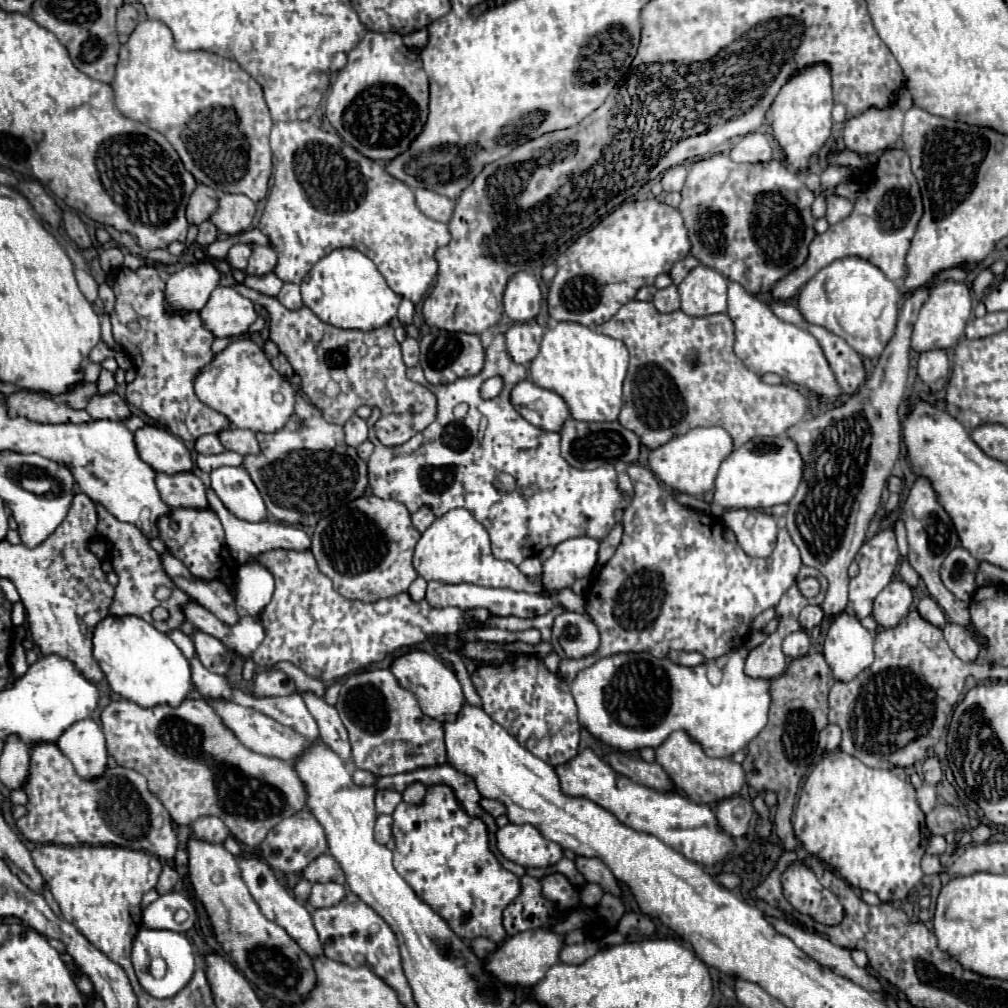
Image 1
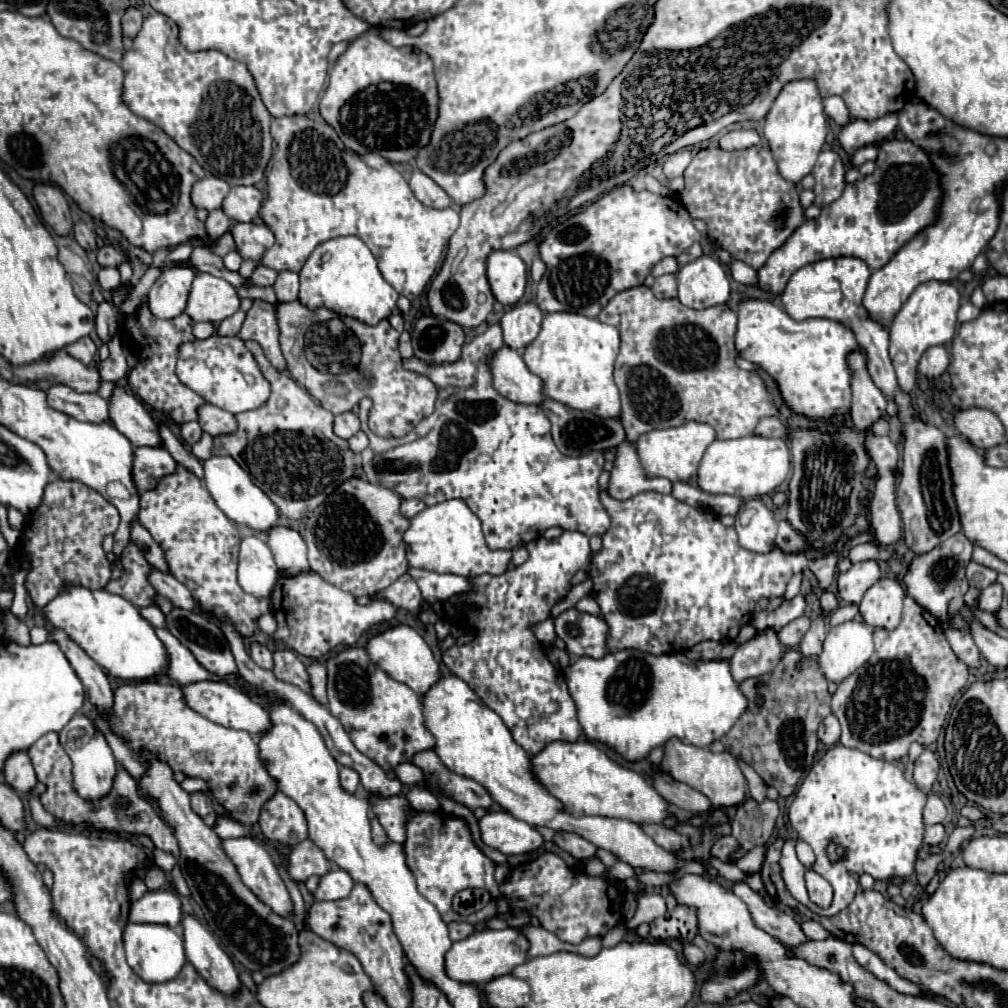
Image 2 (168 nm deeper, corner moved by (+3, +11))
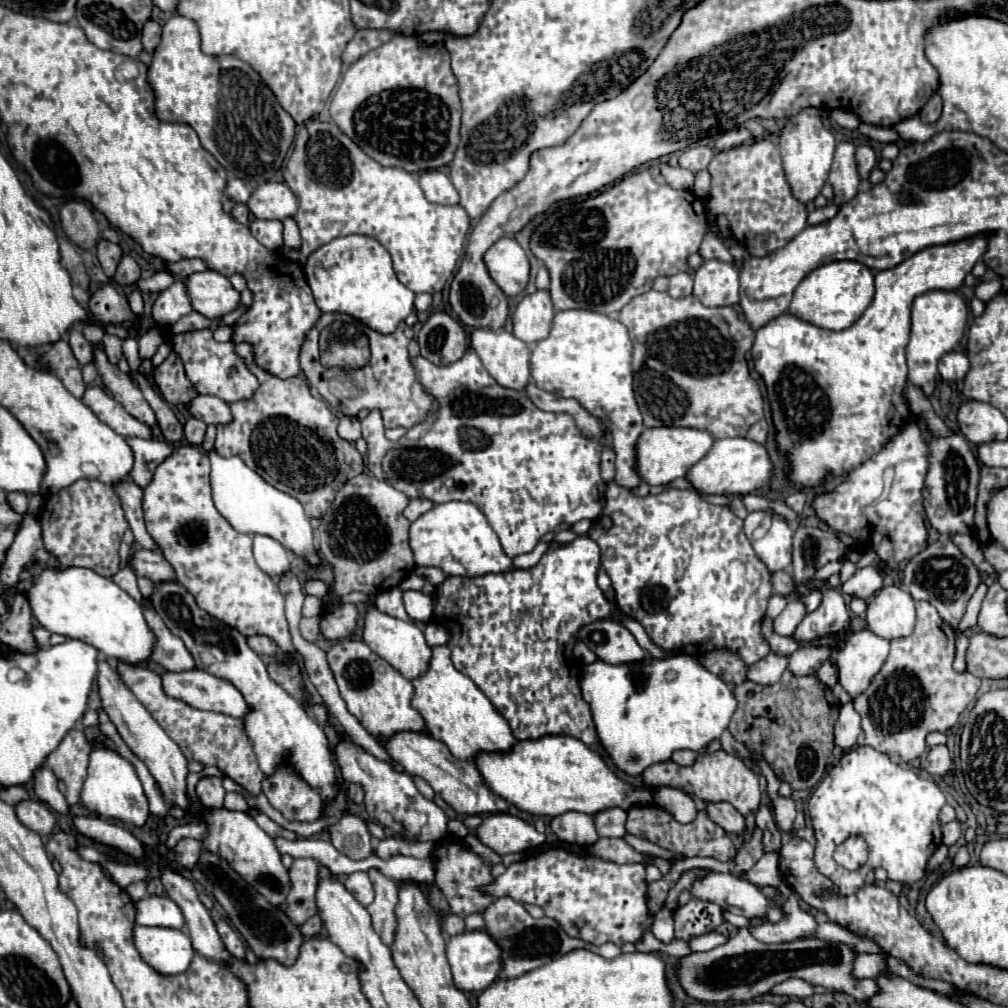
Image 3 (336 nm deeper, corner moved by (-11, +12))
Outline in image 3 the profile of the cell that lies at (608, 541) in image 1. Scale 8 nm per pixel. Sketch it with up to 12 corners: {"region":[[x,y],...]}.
{"region":[[558,311],[530,365],[538,387],[610,427],[634,489],[644,431],[618,313]]}

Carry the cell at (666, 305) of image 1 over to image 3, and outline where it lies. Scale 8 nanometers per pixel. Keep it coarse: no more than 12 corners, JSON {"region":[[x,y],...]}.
{"region":[[688,271],[670,277],[670,297],[692,295]]}

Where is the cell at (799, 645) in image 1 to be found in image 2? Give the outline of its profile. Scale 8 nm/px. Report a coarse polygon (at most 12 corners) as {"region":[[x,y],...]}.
{"region":[[800,616],[788,622],[778,638],[784,646],[798,646],[810,620]]}

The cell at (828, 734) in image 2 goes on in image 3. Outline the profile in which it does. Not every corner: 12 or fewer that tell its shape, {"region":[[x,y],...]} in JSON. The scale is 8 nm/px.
{"region":[[842,705],[834,725],[836,745],[848,751],[860,735],[860,715]]}

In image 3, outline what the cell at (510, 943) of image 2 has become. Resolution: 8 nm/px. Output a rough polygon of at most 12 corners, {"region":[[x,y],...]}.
{"region":[[486,931],[450,937],[446,957],[460,991],[484,991],[500,971]]}

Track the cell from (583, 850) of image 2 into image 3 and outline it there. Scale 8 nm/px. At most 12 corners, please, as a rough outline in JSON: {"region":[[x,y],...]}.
{"region":[[568,811],[552,817],[560,841],[590,845],[598,839],[592,815]]}

